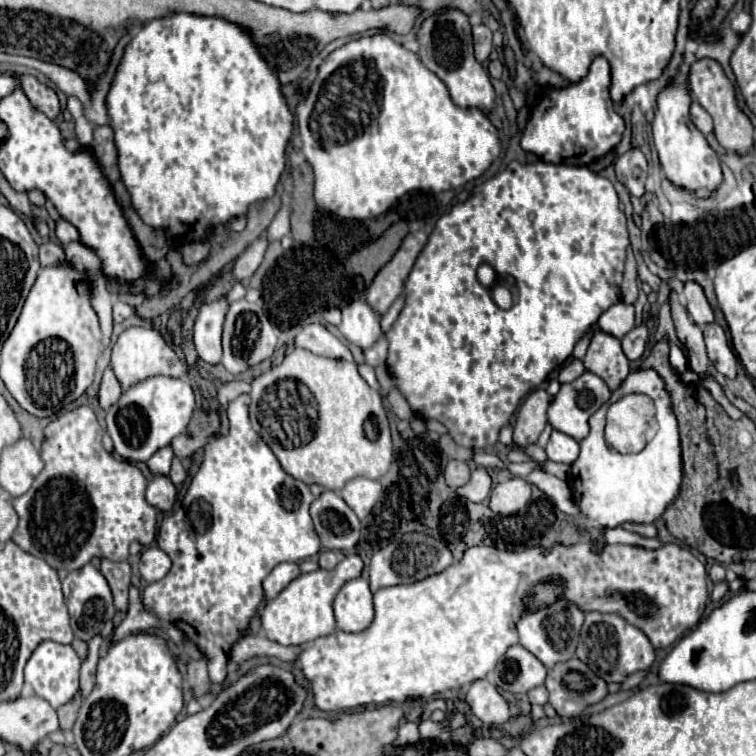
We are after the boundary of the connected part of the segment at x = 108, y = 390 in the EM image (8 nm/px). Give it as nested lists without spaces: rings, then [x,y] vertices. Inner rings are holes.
[[[105,369],[103,379],[101,379],[101,387],[99,387],[99,405],[101,405],[101,409],[107,411],[111,405],[115,405],[115,401],[119,397],[121,397],[119,381],[111,373],[111,369]]]

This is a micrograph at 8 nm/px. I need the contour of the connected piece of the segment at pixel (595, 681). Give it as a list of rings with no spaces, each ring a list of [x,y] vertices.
[[[571,659],[567,665],[555,665],[555,669],[547,673],[545,687],[549,691],[549,703],[559,717],[577,717],[587,705],[597,705],[607,695],[607,683],[579,659]]]

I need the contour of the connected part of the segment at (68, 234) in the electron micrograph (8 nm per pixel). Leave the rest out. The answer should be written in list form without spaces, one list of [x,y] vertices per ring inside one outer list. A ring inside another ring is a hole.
[[[57,219],[57,221],[55,221],[55,233],[57,233],[57,239],[59,239],[61,243],[79,241],[77,229],[75,229],[71,223],[67,223],[65,219]]]

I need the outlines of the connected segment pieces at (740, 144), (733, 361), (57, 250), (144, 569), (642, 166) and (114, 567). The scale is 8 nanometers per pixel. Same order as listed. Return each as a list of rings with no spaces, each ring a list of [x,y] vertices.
[[[697,59],[691,63],[689,69],[689,85],[693,91],[693,97],[705,107],[705,111],[713,117],[713,133],[717,141],[727,149],[735,153],[747,153],[753,147],[753,125],[749,117],[739,109],[735,99],[735,87],[723,73],[721,65],[715,59]]]
[[[707,323],[701,329],[703,329],[703,335],[705,335],[705,345],[707,345],[707,355],[709,355],[711,367],[717,373],[721,373],[729,379],[735,379],[735,375],[737,375],[737,357],[729,347],[725,331],[717,323]]]
[[[51,241],[43,243],[39,247],[39,261],[43,267],[49,267],[49,265],[61,265],[65,261],[65,253],[63,253],[63,247],[61,245],[55,245]]]
[[[147,547],[147,549],[141,553],[139,571],[141,571],[141,577],[143,577],[147,583],[153,583],[153,581],[163,579],[169,569],[171,569],[171,559],[169,559],[169,555],[163,553],[159,547]]]
[[[629,149],[615,161],[617,179],[629,189],[631,195],[641,197],[645,193],[647,179],[647,159],[639,149]]]
[[[101,561],[101,573],[107,579],[111,591],[113,591],[113,599],[115,599],[115,607],[119,611],[127,609],[127,591],[131,585],[131,567],[127,561],[121,561],[121,565],[113,563],[113,561]]]

